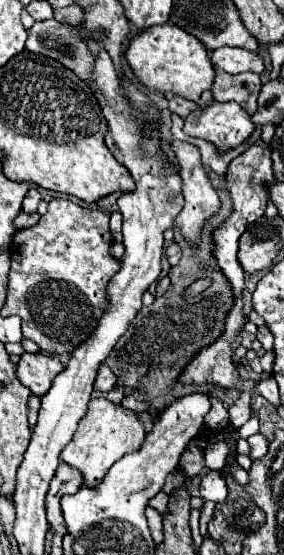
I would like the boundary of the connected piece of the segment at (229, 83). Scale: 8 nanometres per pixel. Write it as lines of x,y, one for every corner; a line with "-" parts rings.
221,68
215,70
215,82
213,82
213,100
215,102
229,102
235,100
239,106
245,108
247,114
257,112
257,96
261,90
259,74
227,74

